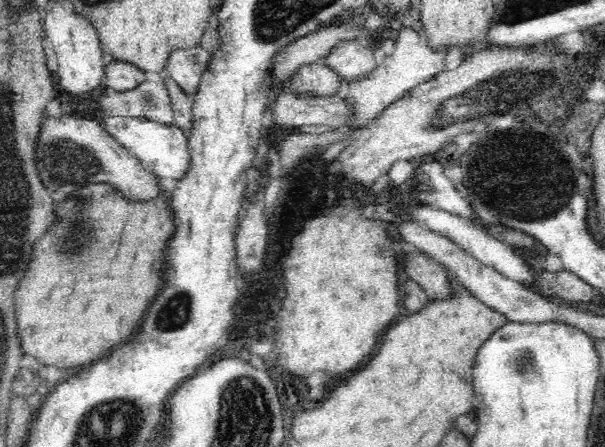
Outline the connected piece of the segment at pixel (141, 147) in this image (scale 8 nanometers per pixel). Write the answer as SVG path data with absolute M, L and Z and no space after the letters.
M105 116L99 120L101 127L108 132L117 143L120 143L132 156L143 163L143 169L161 177L179 179L189 163L187 147L187 131L176 123L164 123L146 117Z

